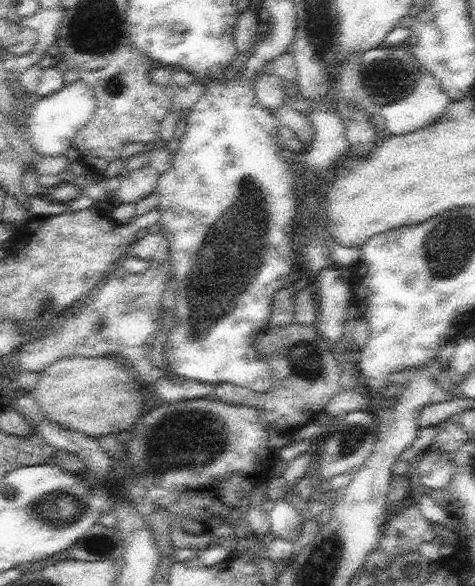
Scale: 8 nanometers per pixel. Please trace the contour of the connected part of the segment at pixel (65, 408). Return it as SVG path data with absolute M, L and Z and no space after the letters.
M69 356L53 362L46 370L39 373L39 381L36 387L29 391L38 401L42 412L51 421L83 432L85 435L93 437L103 437L111 434L120 434L122 431L132 428L136 420L142 416L144 410L144 398L136 380L136 372L124 368L122 362L114 358L82 358L82 356Z

